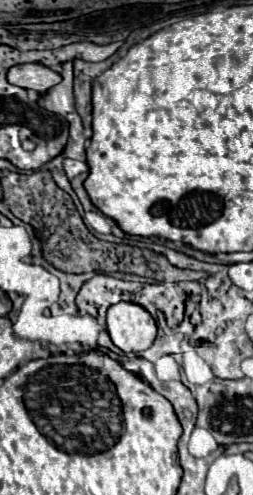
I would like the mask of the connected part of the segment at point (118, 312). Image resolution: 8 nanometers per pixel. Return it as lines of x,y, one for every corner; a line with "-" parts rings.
120,302
114,308
108,308
106,330
124,354
138,354
152,346
156,338
156,322
154,318
138,304

